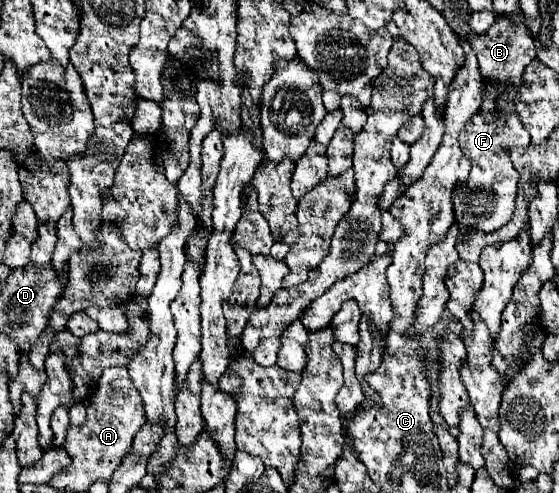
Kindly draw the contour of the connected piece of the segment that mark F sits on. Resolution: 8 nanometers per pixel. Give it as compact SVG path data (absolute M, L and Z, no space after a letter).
M484 78L484 82L484 102L460 132L460 148L464 156L472 162L468 180L460 182L460 186L456 186L456 190L452 192L454 220L458 224L460 238L466 238L472 230L494 232L510 222L518 188L518 174L510 162L510 148L516 144L530 144L530 134L524 130L516 114L512 94L508 94L508 90L500 90L500 84L492 78Z

